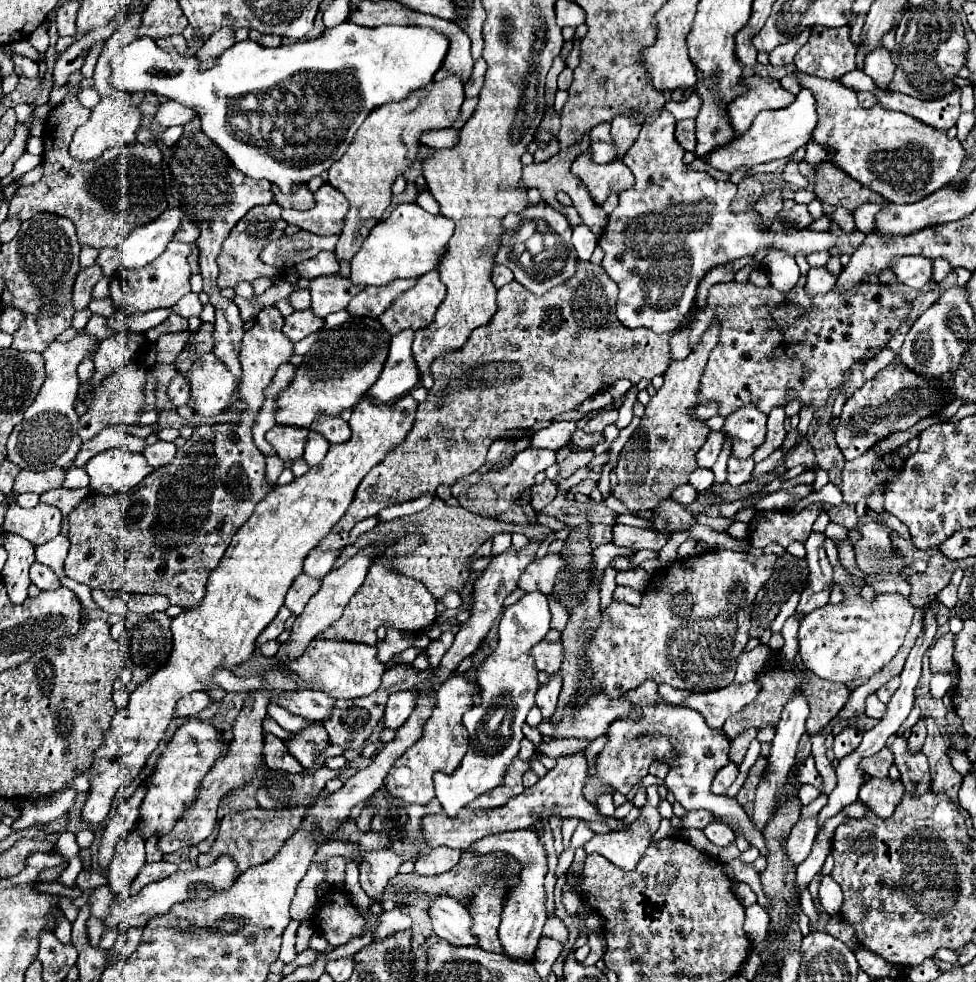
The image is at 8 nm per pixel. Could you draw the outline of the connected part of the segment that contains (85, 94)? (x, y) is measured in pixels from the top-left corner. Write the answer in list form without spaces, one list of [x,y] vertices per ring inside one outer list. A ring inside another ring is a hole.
[[[83,89],[83,91],[79,93],[79,103],[81,103],[83,107],[91,109],[91,107],[95,107],[95,103],[99,103],[99,95],[95,93],[95,89]]]

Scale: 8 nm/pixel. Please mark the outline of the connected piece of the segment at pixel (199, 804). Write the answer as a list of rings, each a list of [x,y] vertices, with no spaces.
[[[237,715],[235,723],[233,723],[233,745],[231,745],[231,755],[225,755],[223,759],[219,759],[213,769],[211,769],[211,775],[207,775],[203,779],[203,787],[197,795],[197,799],[193,801],[193,805],[179,817],[179,821],[175,823],[173,831],[169,835],[163,835],[159,841],[157,841],[157,847],[161,853],[173,853],[173,851],[179,851],[183,847],[189,847],[189,845],[197,845],[199,841],[207,839],[217,823],[217,807],[219,807],[219,801],[223,799],[223,795],[231,789],[239,789],[243,787],[245,783],[249,783],[257,769],[261,767],[263,763],[263,729],[261,729],[261,717],[241,717]]]

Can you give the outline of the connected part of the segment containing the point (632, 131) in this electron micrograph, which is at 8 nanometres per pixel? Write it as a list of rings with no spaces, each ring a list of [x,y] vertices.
[[[615,117],[615,121],[611,121],[611,135],[613,135],[613,143],[619,151],[619,159],[635,143],[639,129],[641,129],[641,125],[631,117]]]

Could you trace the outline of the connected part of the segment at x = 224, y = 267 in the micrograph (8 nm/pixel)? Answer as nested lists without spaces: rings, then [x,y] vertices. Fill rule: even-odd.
[[[275,203],[269,205],[257,205],[253,207],[229,233],[229,237],[223,241],[223,249],[217,257],[217,265],[219,265],[219,289],[235,289],[241,281],[253,283],[255,279],[269,279],[275,281],[275,277],[279,277],[283,271],[275,269],[263,261],[259,261],[259,253],[263,251],[265,245],[269,245],[269,241],[283,237],[287,223],[281,219],[281,207]]]

